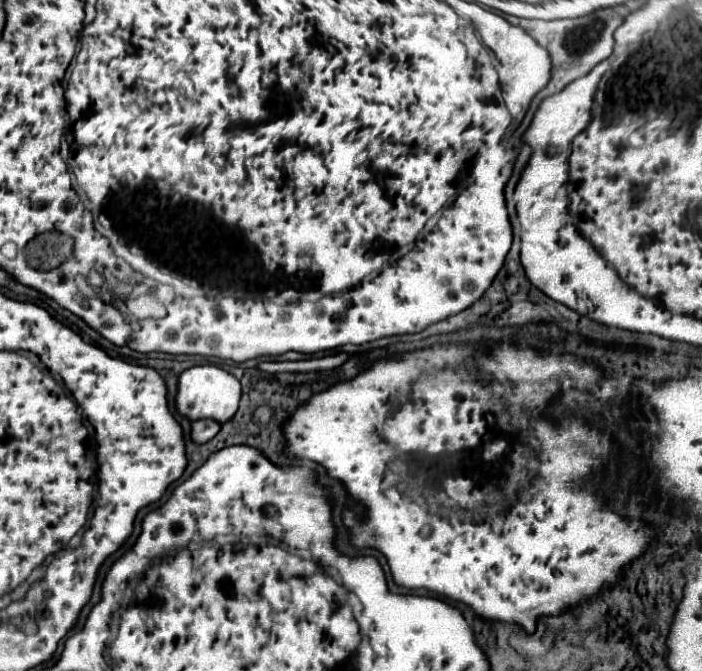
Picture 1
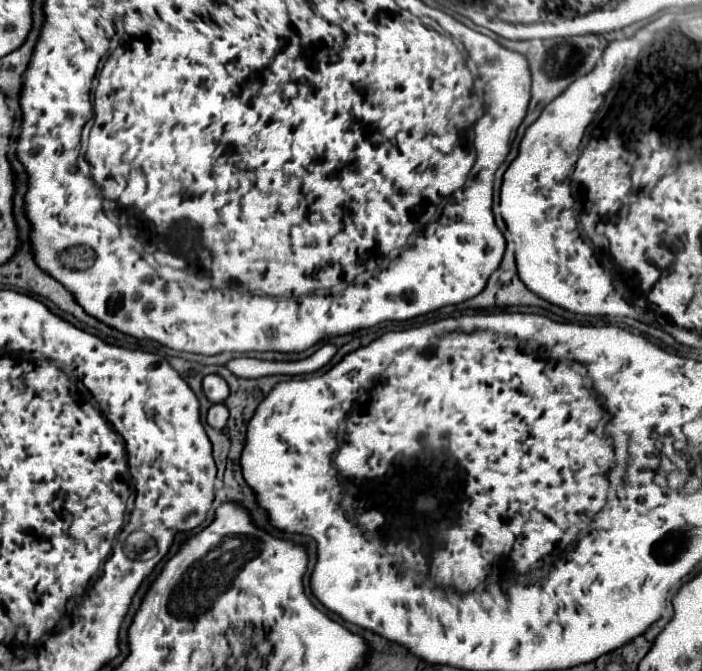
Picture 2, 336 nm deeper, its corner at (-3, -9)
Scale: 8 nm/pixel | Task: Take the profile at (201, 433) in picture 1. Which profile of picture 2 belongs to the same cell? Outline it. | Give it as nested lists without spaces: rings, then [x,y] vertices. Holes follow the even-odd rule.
[[[223,403],[211,405],[211,409],[209,409],[209,413],[207,413],[207,423],[209,423],[211,427],[223,429],[225,423],[227,423],[227,419],[229,419],[229,411],[227,411],[227,407],[225,407]]]

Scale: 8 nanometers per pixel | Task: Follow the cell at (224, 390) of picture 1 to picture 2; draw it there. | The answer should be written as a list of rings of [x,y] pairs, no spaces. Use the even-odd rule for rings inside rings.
[[[207,375],[203,379],[203,391],[209,397],[211,403],[223,403],[229,397],[229,387],[227,381],[219,375]]]

